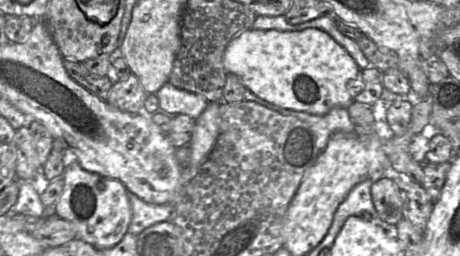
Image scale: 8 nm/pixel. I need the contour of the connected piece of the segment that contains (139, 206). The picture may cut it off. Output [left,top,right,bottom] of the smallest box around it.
[127,191,174,235]

